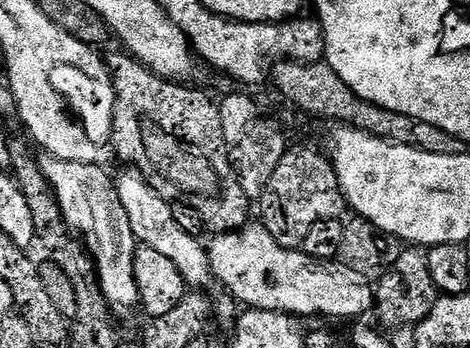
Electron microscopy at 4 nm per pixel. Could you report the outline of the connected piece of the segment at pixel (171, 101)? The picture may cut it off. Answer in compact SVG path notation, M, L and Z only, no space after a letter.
M127 52L107 54L106 64L112 81L116 85L116 102L114 111L118 111L118 119L128 123L132 113L136 119L142 119L144 113L148 121L156 121L166 117L166 121L186 121L192 127L202 127L202 135L223 135L220 126L220 106L211 101L200 89L187 89L187 84L169 81L158 76L150 69L144 68L135 57Z

